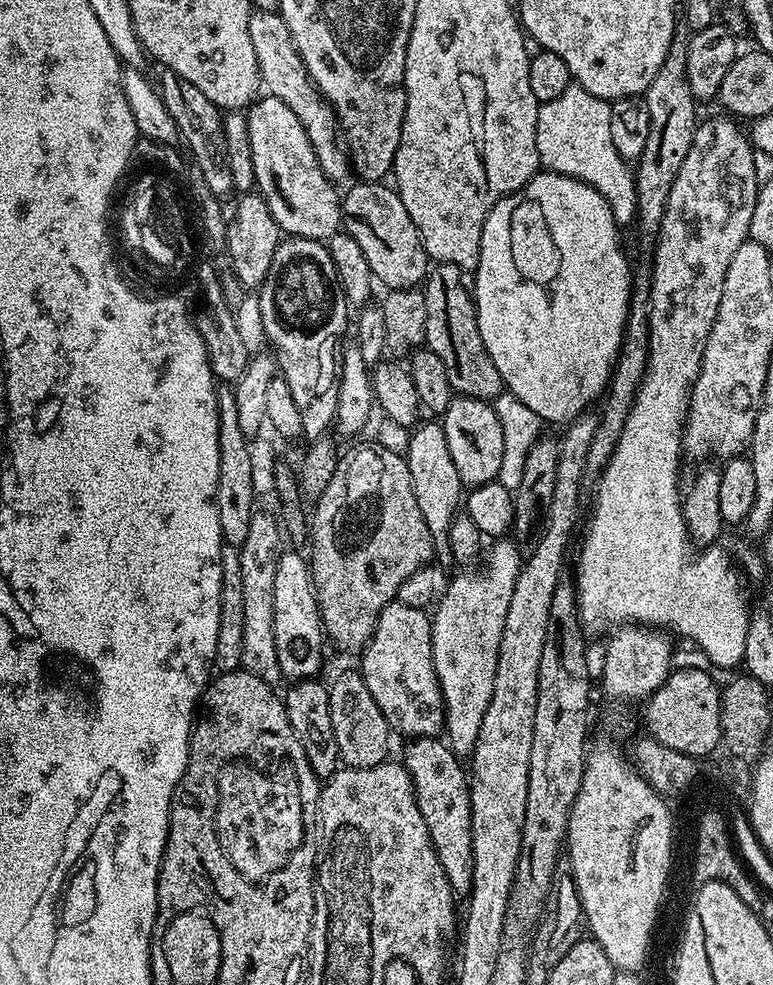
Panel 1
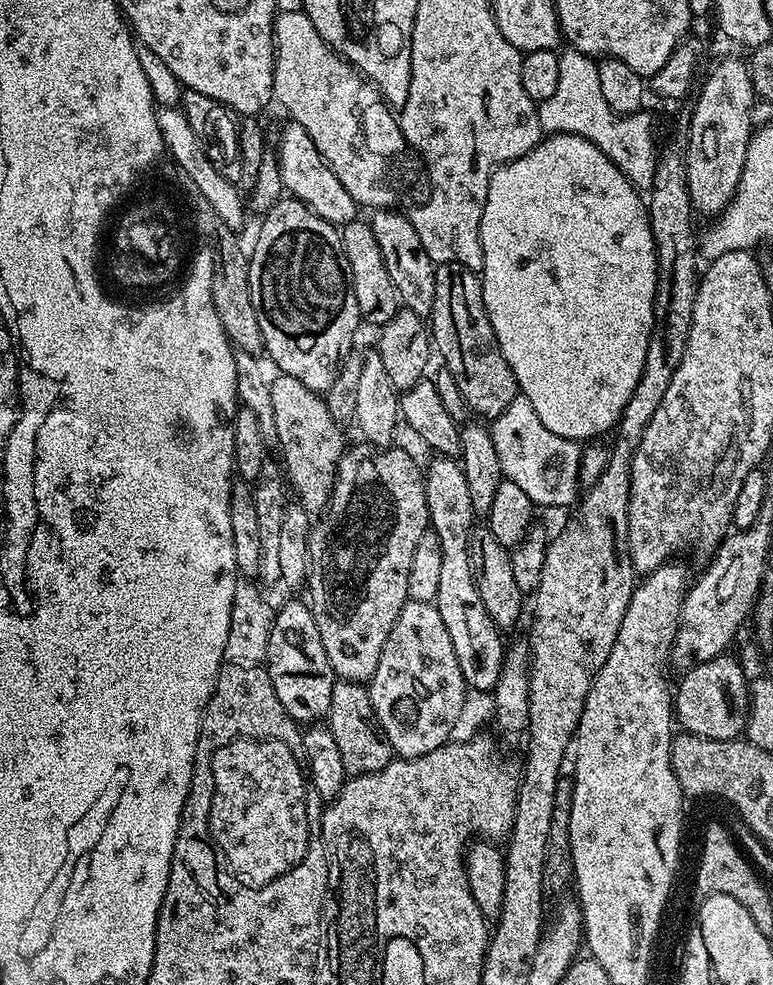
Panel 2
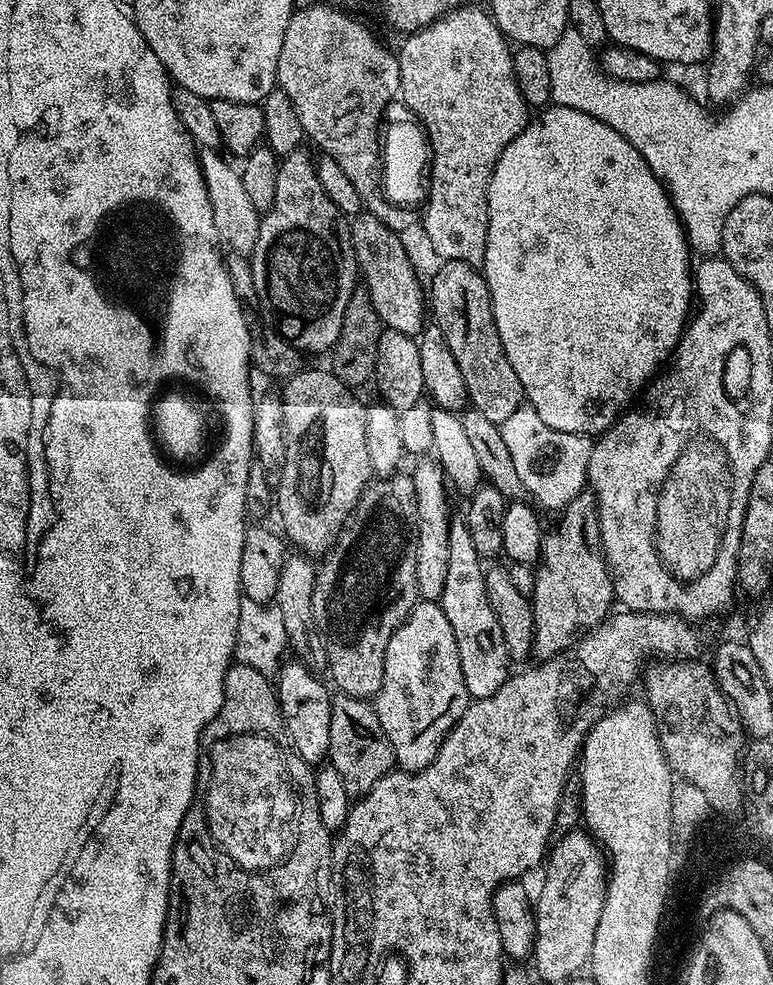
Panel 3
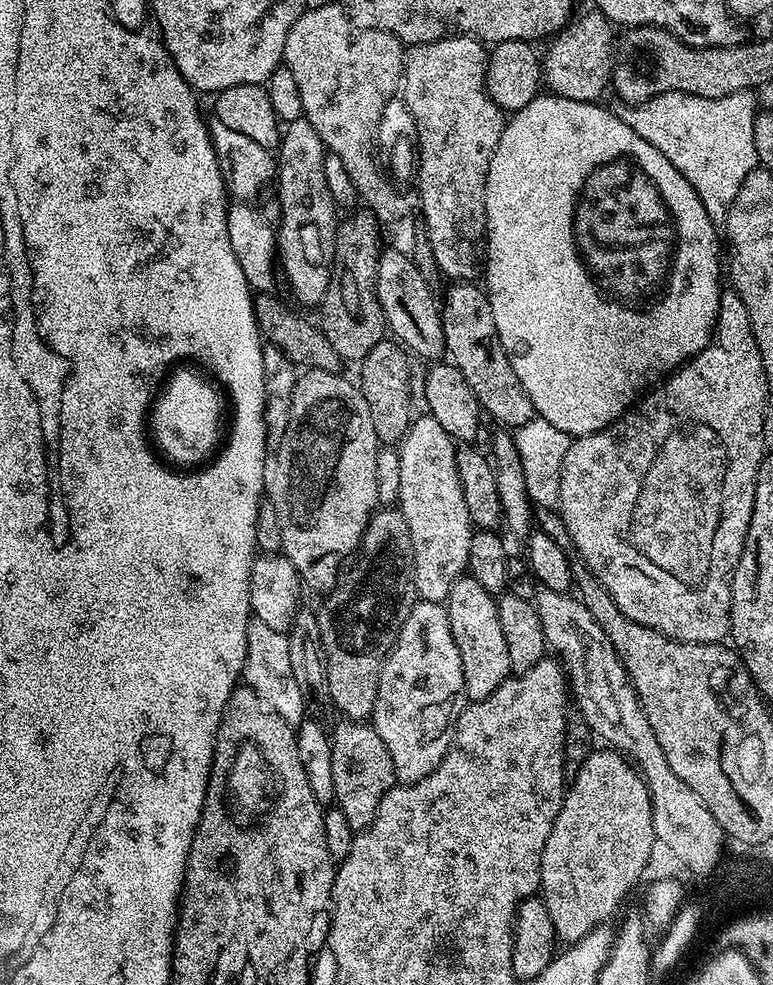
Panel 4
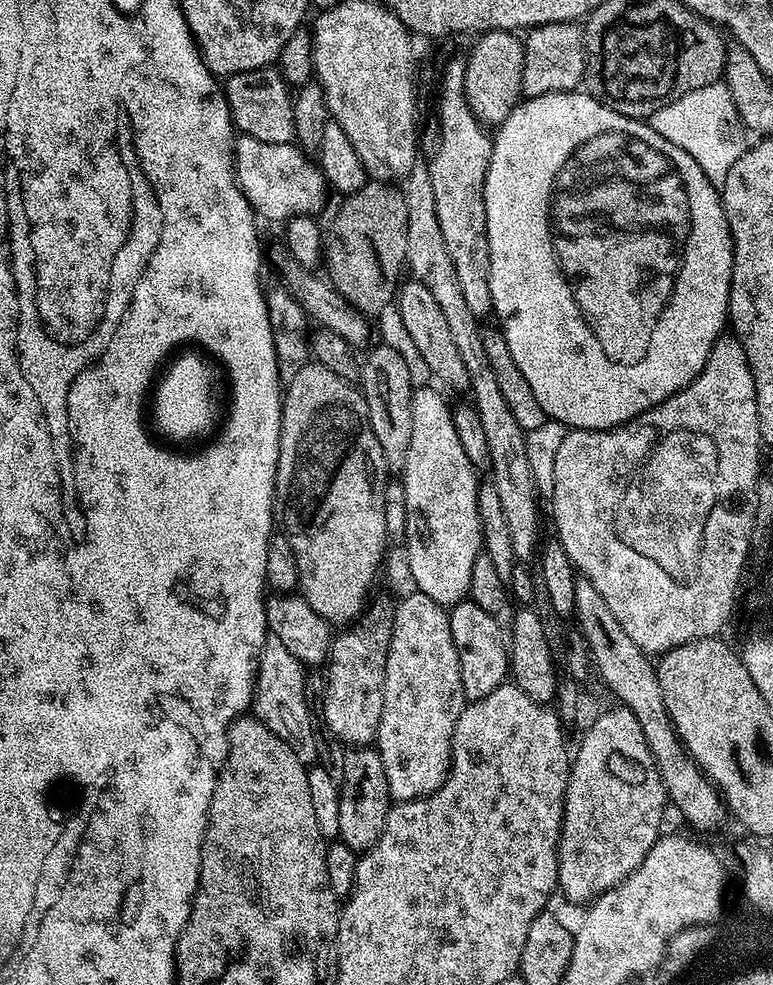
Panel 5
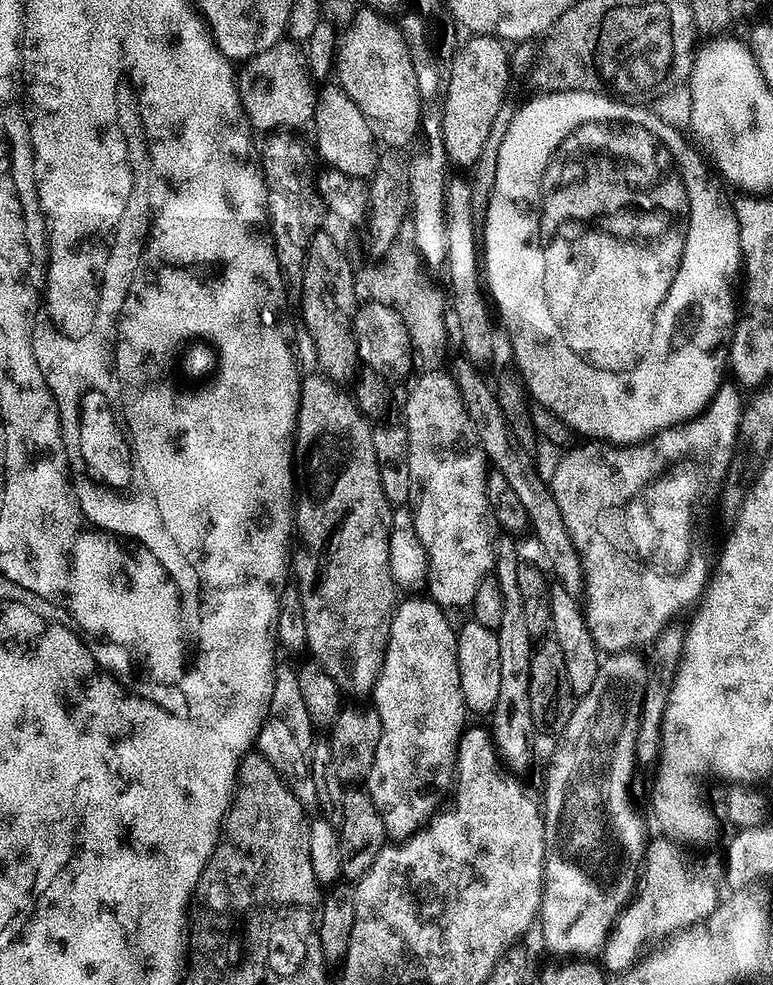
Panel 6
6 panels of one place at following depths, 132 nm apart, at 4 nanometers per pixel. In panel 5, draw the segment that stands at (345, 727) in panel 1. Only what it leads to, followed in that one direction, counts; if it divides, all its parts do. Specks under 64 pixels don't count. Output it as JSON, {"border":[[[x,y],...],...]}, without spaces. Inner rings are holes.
{"border":[[[356,746],[345,751],[339,761],[339,768],[338,840],[357,854],[363,854],[370,851],[378,838],[382,838],[386,814],[394,803],[390,786],[386,786],[386,769],[382,766],[380,753],[372,746]]]}

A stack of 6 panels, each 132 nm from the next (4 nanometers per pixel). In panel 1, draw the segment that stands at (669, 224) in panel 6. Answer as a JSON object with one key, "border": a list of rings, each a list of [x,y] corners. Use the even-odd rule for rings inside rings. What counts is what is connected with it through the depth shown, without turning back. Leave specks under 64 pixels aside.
{"border":[[[541,170],[536,173],[536,177],[530,181],[525,188],[519,188],[516,192],[511,192],[509,196],[503,196],[497,204],[492,207],[490,214],[486,218],[486,222],[482,226],[482,242],[480,243],[480,264],[474,270],[474,291],[476,294],[476,317],[478,318],[478,330],[482,334],[482,342],[486,346],[486,354],[490,354],[490,358],[494,358],[494,366],[498,366],[498,374],[502,374],[504,379],[504,387],[507,391],[513,392],[518,398],[522,398],[522,402],[526,402],[526,406],[530,406],[530,410],[534,410],[534,414],[538,414],[541,421],[552,424],[567,425],[569,422],[575,420],[576,417],[587,413],[592,408],[591,404],[595,405],[597,401],[603,397],[607,387],[608,381],[612,379],[612,367],[616,365],[616,356],[620,352],[620,343],[624,337],[624,327],[629,320],[630,311],[628,311],[628,303],[632,300],[632,290],[634,290],[633,283],[633,269],[629,266],[628,260],[624,257],[624,248],[620,245],[620,232],[615,218],[612,216],[610,206],[602,198],[602,194],[598,194],[598,190],[594,190],[589,184],[584,184],[580,180],[574,179],[572,176],[563,176],[557,172],[549,172]]]}

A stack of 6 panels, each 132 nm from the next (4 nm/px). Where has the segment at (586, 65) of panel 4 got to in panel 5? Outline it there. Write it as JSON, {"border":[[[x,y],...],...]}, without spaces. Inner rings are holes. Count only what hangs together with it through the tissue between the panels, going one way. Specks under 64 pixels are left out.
{"border":[[[576,22],[537,24],[523,37],[521,93],[525,97],[545,96],[551,92],[575,92],[585,83],[584,33]]]}

